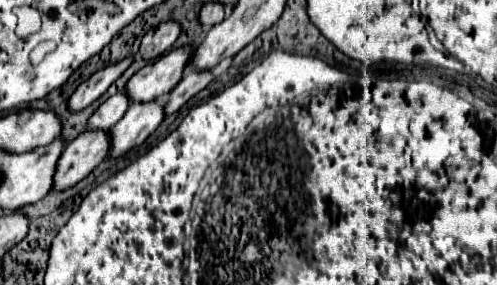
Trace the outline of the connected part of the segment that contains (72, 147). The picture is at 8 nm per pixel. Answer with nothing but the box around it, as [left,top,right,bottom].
[52,129,108,191]

